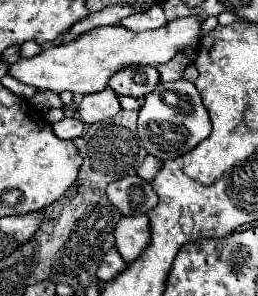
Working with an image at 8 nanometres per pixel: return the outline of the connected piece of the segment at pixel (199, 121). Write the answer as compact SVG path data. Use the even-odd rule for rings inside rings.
M175 81L173 85L161 83L153 93L149 93L143 101L143 107L139 111L139 121L137 121L137 131L139 137L147 149L147 153L159 157L161 161L167 159L177 159L183 153L189 153L193 147L197 147L203 139L209 137L211 133L211 121L209 113L201 101L199 91L195 89L193 83L189 81ZM165 91L175 91L177 93L177 105L171 107L163 101Z

